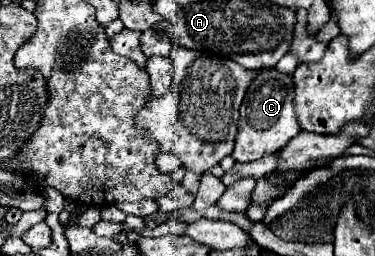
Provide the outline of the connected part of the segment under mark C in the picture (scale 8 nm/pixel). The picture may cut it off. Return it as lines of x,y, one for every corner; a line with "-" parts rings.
277,70
261,72
249,86
249,92
241,104
241,118
237,124
235,148
233,148
231,156
235,158
235,162
253,162
265,154
273,154
273,152
281,150
299,132
301,132
301,128
297,128
297,120
293,116
291,76
281,74

